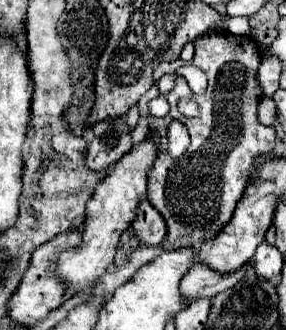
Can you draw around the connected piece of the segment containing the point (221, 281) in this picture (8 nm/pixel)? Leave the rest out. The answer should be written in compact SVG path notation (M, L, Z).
M193 265L183 275L179 291L187 303L197 301L197 299L213 299L217 293L239 283L243 275L245 275L245 267L243 271L235 271L235 275L215 275L215 271L211 271L209 267Z

